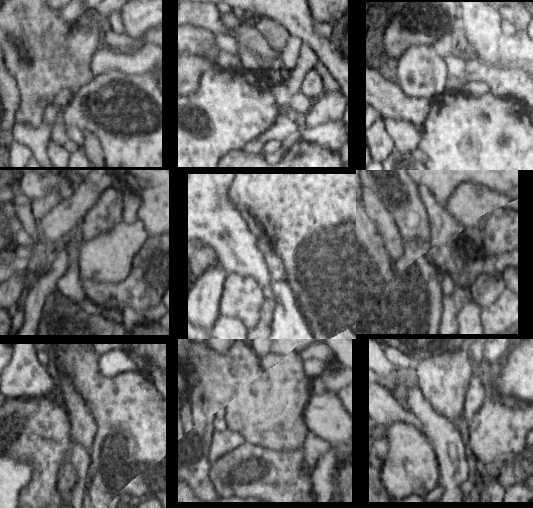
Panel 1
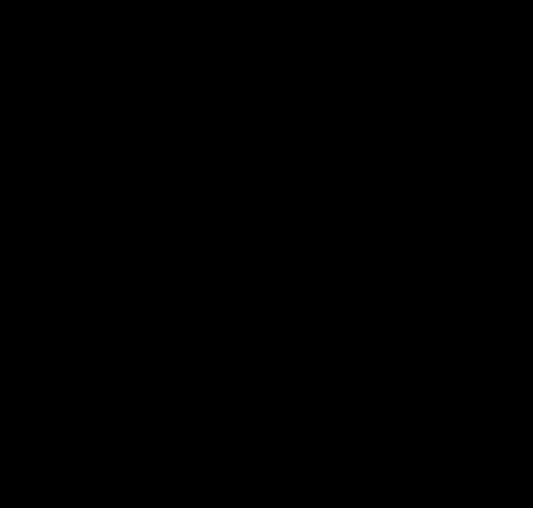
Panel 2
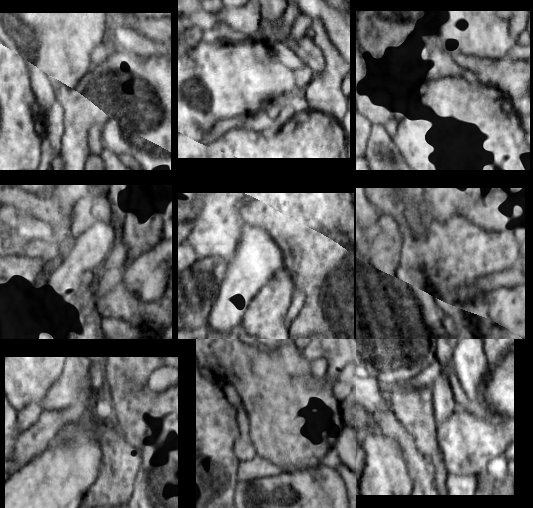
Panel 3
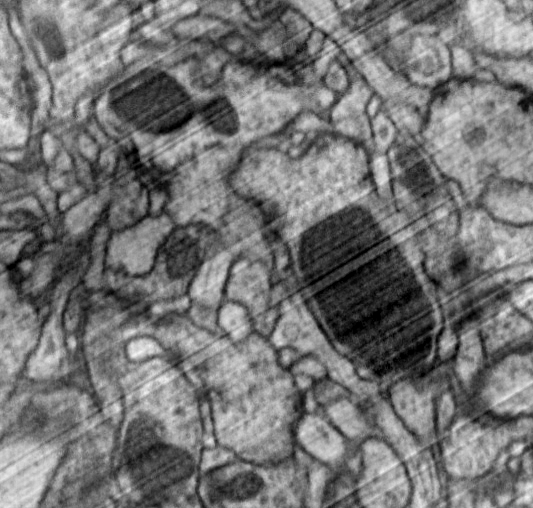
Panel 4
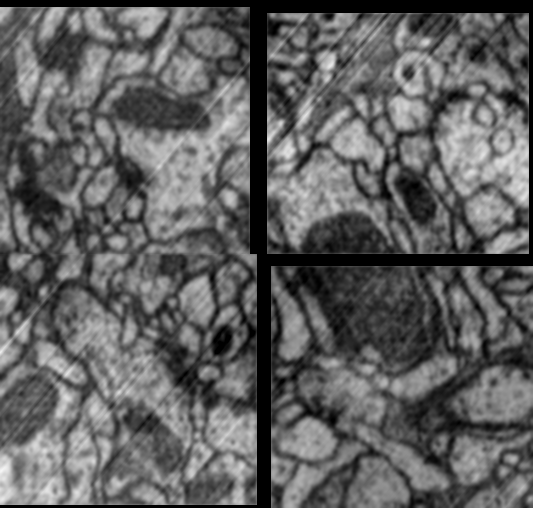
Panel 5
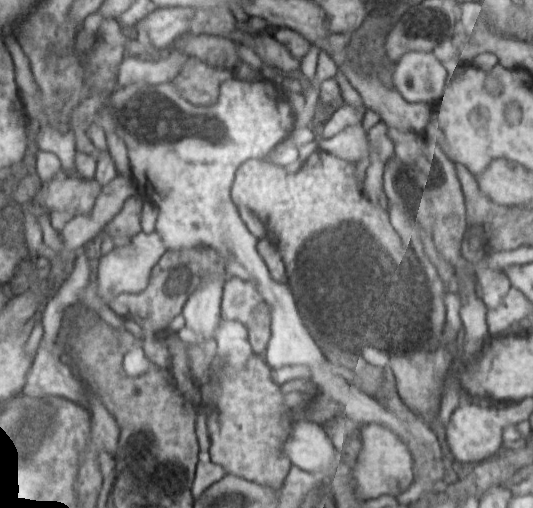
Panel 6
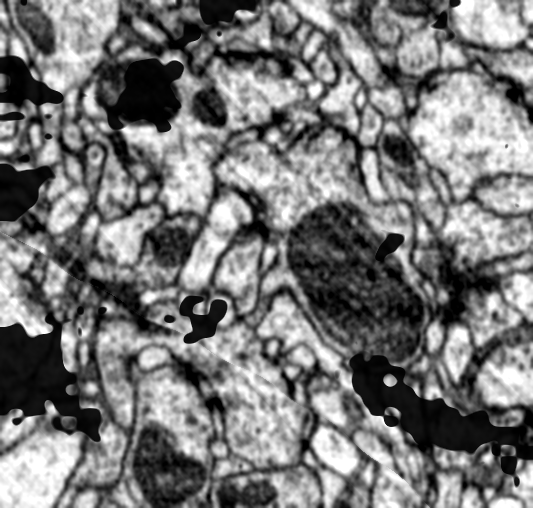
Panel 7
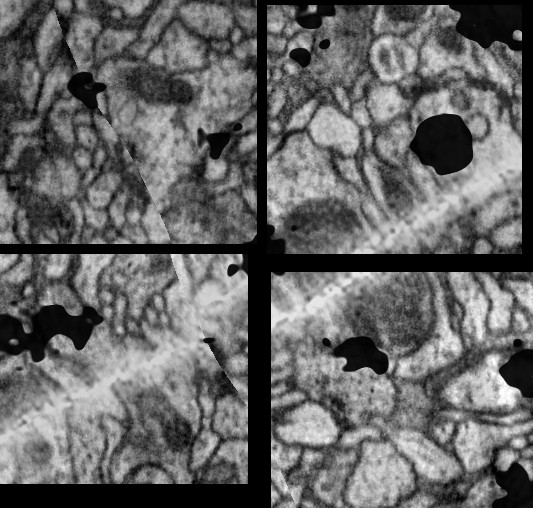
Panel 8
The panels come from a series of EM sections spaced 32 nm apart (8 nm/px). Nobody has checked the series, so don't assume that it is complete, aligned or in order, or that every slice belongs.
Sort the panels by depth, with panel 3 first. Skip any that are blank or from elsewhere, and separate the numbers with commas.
3, 7, 4, 1, 6, 5, 8

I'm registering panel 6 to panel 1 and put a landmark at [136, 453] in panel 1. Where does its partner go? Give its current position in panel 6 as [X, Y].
[159, 455]

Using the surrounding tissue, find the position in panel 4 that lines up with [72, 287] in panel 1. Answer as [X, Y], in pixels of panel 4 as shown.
[97, 281]

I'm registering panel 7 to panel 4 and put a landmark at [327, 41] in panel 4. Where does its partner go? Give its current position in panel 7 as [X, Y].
[315, 32]

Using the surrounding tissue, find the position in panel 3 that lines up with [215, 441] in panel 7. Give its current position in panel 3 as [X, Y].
[240, 443]

